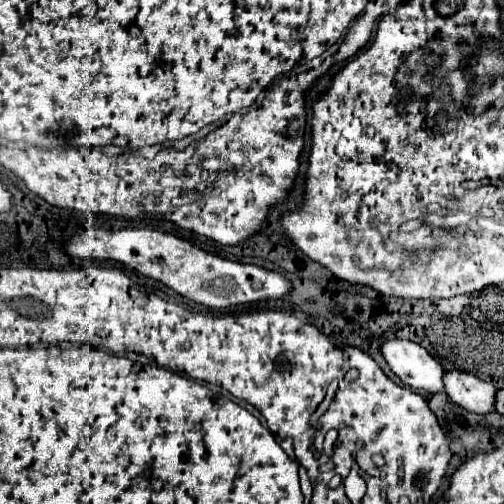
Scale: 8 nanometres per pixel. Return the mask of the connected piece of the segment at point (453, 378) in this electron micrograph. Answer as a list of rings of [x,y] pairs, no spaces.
[[[447,371],[443,381],[445,393],[463,409],[483,415],[495,413],[495,385],[465,371]]]

